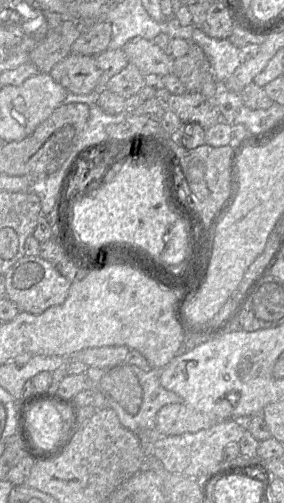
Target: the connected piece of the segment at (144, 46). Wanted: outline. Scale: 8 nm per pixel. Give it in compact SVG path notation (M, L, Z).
M134 37L122 48L128 62L134 64L143 75L164 76L173 72L174 58L152 40Z

